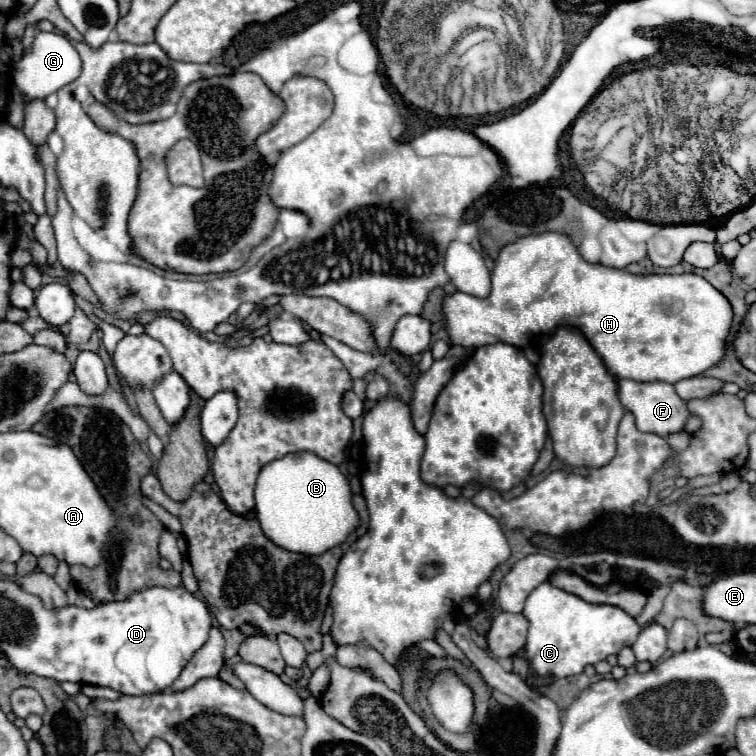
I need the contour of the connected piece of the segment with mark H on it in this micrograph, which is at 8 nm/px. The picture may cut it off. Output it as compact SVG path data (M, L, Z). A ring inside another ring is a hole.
M541 232L541 234L533 234L533 236L521 236L515 242L505 244L499 250L495 266L491 270L491 294L487 298L475 298L475 296L463 294L463 292L453 292L453 294L447 294L443 298L441 310L443 310L443 318L445 318L445 330L447 330L449 340L451 340L453 346L479 348L479 346L485 346L485 344L503 342L503 344L511 344L515 348L527 348L527 346L531 346L535 336L539 336L539 334L547 336L547 334L553 334L561 326L569 326L569 328L577 328L577 330L583 332L583 336L593 346L593 350L601 358L601 362L607 368L607 372L613 374L615 378L629 378L629 380L635 380L635 382L669 382L669 384L675 384L675 382L679 382L683 378L693 378L693 376L705 372L707 368L715 366L723 358L723 354L725 354L725 338L729 334L731 316L733 316L729 300L721 292L717 292L703 276L697 276L697 274L669 274L669 276L651 274L651 276L639 276L639 274L629 274L625 270L609 268L609 266L603 266L603 264L591 264L579 254L579 250L573 244L573 240L567 234L561 234L561 232Z

